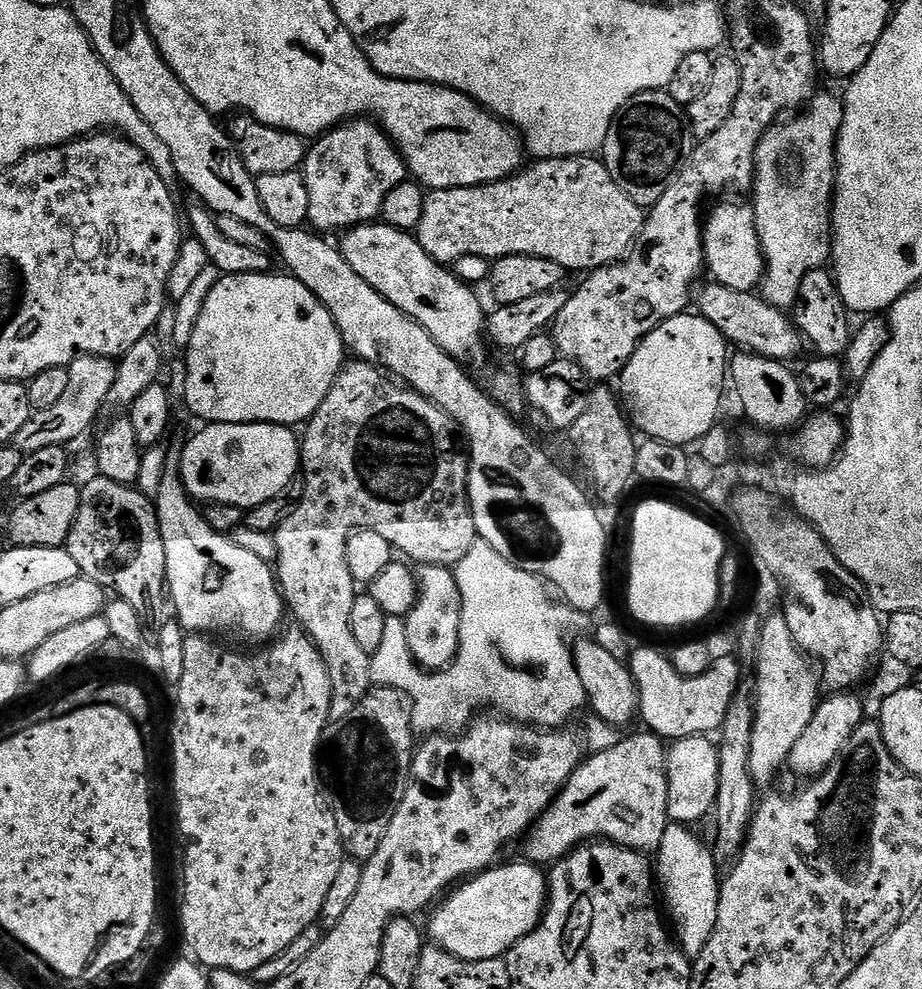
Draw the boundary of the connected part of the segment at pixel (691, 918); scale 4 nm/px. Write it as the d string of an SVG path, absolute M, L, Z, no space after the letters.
M688 826L668 827L662 838L662 846L654 856L654 876L662 893L662 904L670 921L671 931L680 949L689 958L699 956L714 934L722 883L721 877L716 877L718 861L713 849L709 845L707 848L692 832L695 831Z

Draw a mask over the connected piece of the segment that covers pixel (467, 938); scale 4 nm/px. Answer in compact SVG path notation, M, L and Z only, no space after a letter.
M531 862L519 863L501 863L461 883L457 892L433 914L428 928L426 924L431 943L458 959L507 957L518 941L538 927L548 902L545 873Z

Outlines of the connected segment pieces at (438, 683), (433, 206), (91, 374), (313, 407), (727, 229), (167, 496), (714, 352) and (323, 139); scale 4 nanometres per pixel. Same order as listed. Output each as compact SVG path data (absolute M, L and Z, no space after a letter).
M477 542L470 554L455 564L454 575L460 583L462 598L460 649L456 652L456 659L447 668L421 668L412 659L408 636L404 633L405 621L398 616L390 616L382 634L382 646L378 646L378 650L370 656L373 685L381 684L406 697L413 729L417 733L424 732L420 734L459 734L472 723L483 709L480 708L483 704L489 704L492 707L489 709L517 724L543 726L548 730L565 727L569 723L567 720L574 719L576 712L582 711L588 704L582 678L578 678L578 670L572 661L572 648L564 641L564 623L570 615L569 609L563 603L555 604L548 597L549 589L540 577L514 566L502 558L494 546L483 542Z
M595 155L567 156L561 160L536 160L533 165L533 168L521 167L520 171L514 173L513 176L507 176L505 180L499 180L493 184L483 184L473 188L438 188L429 191L424 198L422 222L418 222L414 233L416 240L422 246L422 250L426 250L426 254L430 254L430 258L434 258L439 264L445 266L455 265L458 258L466 258L467 256L481 256L491 262L501 260L504 256L522 255L537 256L538 258L546 258L550 262L558 262L558 266L562 266L569 273L587 274L593 272L595 268L616 264L636 247L640 232L644 229L645 209L639 208L630 198L630 194L626 194L626 190L622 190L622 186L613 182L610 178L610 170L606 170L603 159L597 158Z
M80 356L73 364L69 364L70 382L64 397L56 405L50 406L50 410L29 415L26 426L18 430L15 447L27 454L46 446L71 445L71 440L78 439L99 418L100 411L106 408L110 386L114 386L116 381L116 366L117 361L107 356Z
M234 274L233 276L221 275L206 298L202 314L198 317L197 326L194 328L193 338L186 349L188 355L188 373L184 376L184 400L188 408L200 419L200 422L209 424L282 424L285 426L303 425L322 406L326 394L330 394L330 386L334 386L336 375L346 363L346 345L336 328L334 318L310 294L310 290L302 282L295 280L290 274L276 276L277 274Z
M751 203L720 204L712 213L707 213L704 226L704 258L707 271L712 271L711 279L722 286L730 286L730 290L756 292L764 278L764 253L760 250L760 239L754 222Z
M179 447L169 450L164 460L164 473L160 476L160 485L154 495L158 530L162 530L162 546L166 550L166 592L171 607L172 604L176 607L175 619L192 634L237 632L240 636L267 641L281 631L280 623L284 616L286 620L286 605L273 565L262 562L262 558L250 554L250 550L242 550L232 541L231 535L215 532L208 525L207 515L196 509L199 508L197 501L189 496L184 485L180 473L181 453Z
M688 315L670 318L659 324L650 334L646 334L618 377L618 395L629 421L639 431L641 428L645 437L681 446L692 443L695 445L703 440L705 434L717 427L720 395L724 392L724 384L726 388L726 377L730 372L730 345L718 326L714 326L702 315Z
M368 118L349 120L324 133L304 153L302 171L310 194L308 224L321 234L343 233L360 224L371 224L380 216L386 194L394 190L410 173L379 124Z

